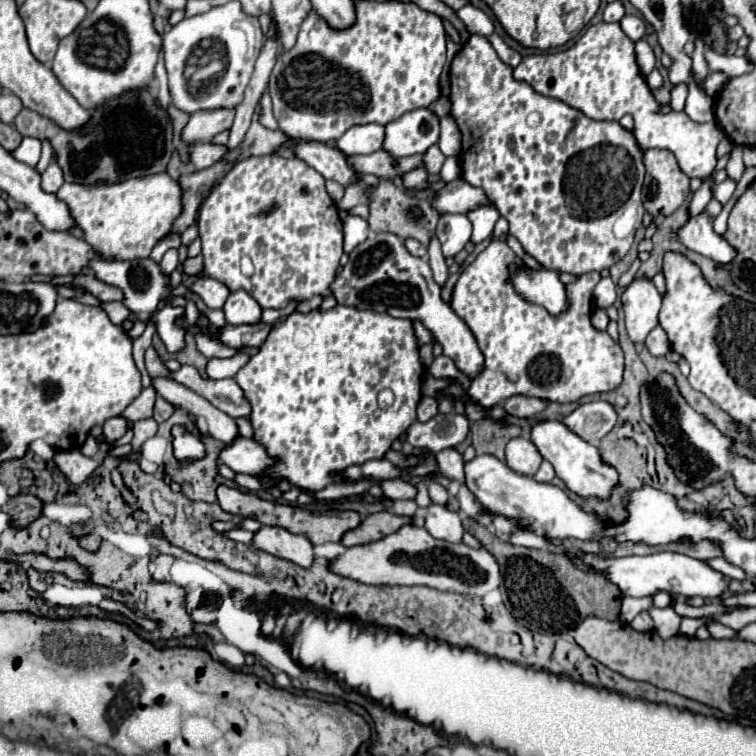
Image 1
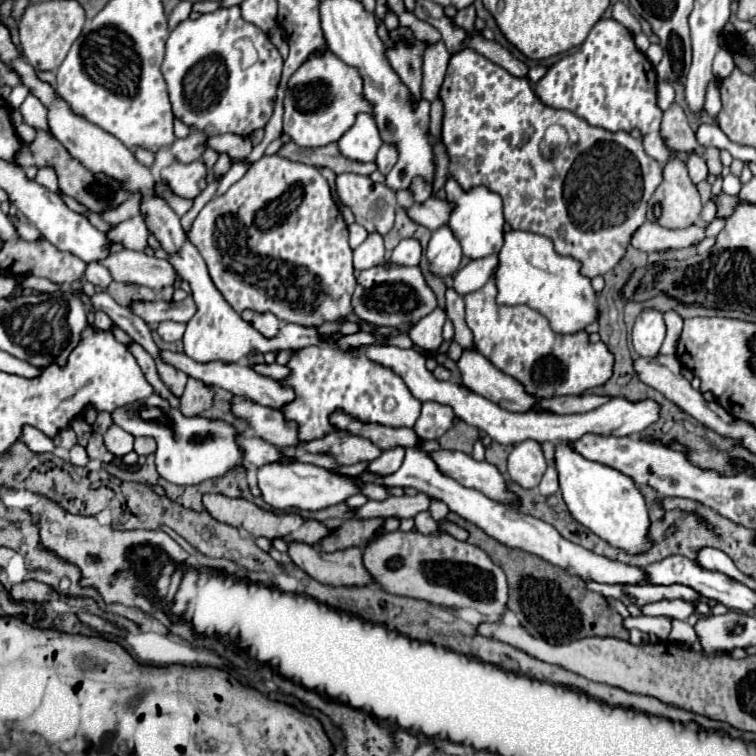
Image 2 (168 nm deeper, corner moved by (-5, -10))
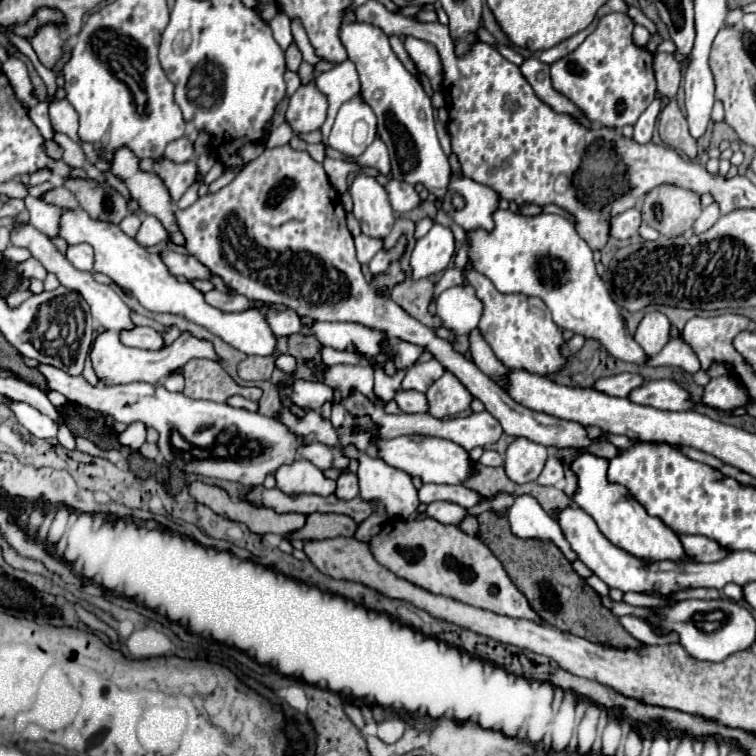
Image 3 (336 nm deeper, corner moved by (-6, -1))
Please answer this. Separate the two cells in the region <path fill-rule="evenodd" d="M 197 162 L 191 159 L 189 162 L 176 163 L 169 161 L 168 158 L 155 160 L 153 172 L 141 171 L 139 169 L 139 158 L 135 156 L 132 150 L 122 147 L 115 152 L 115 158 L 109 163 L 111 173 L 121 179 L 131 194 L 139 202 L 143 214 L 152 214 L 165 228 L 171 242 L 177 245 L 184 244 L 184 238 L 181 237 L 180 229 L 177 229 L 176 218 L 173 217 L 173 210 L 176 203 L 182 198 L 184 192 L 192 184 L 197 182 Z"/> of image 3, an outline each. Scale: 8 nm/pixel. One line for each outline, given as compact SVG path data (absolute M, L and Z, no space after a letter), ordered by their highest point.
M122 147L115 152L115 158L109 163L111 173L121 179L126 188L131 194L131 198L135 198L139 202L143 214L152 214L165 228L171 242L177 245L184 244L184 238L181 237L180 229L177 229L176 218L173 217L173 210L176 205L169 198L169 192L164 187L164 182L161 182L160 177L156 177L151 171L141 171L139 169L139 158L135 156L132 150Z
M168 158L155 160L153 173L164 182L165 189L169 192L169 198L173 203L177 203L184 192L192 184L197 182L197 162L191 159L189 162L176 163L169 161Z

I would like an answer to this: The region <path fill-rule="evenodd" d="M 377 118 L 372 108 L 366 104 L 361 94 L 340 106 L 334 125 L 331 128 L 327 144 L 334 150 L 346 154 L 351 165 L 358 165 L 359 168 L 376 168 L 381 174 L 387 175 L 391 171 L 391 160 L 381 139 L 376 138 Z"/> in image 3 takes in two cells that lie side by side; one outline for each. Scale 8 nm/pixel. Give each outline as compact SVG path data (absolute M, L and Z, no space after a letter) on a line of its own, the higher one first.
M361 94L340 106L327 144L349 157L360 156L374 142L377 118Z
M375 139L360 156L347 159L351 165L358 165L359 168L376 168L381 174L387 175L391 171L391 160L381 139Z

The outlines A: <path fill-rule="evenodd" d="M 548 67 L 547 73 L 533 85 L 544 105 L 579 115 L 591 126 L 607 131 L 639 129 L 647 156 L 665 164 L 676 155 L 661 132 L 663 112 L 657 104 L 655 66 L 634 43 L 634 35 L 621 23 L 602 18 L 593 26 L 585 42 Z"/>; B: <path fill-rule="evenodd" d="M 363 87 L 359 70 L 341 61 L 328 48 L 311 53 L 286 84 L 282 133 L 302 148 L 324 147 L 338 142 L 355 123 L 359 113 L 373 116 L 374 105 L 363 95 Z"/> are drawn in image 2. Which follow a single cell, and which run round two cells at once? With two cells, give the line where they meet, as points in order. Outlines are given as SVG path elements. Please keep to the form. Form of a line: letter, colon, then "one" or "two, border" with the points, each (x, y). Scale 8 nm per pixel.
A: one
B: one

